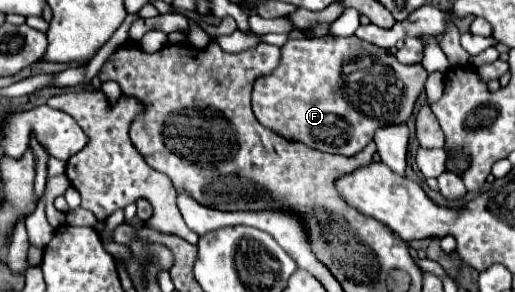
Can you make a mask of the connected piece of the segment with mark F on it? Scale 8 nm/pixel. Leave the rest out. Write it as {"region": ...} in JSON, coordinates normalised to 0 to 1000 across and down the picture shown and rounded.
{"region":[[[631,120],[627,134],[561,134],[546,161],[546,223],[515,264],[503,264],[491,298],[495,401],[522,442],[557,476],[584,483],[608,510],[662,531],[693,531],[724,483],[724,462],[744,428],[790,421],[806,346],[825,305],[829,243],[817,216],[779,223],[767,188],[724,147],[682,127]]]}

